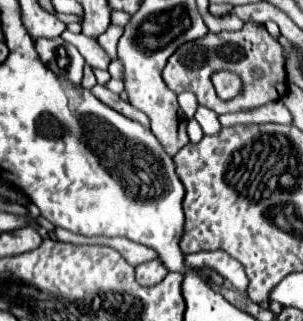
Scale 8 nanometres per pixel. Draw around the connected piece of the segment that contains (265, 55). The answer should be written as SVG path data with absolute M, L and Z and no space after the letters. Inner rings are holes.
M243 24L239 32L217 32L217 34L209 32L203 38L187 42L175 50L175 54L169 58L163 70L163 80L177 94L185 90L193 92L201 106L211 108L217 114L257 108L267 102L279 100L287 92L283 46L271 38L271 34L265 30L263 24ZM221 70L233 72L241 78L243 84L241 94L233 100L217 98L211 76Z

